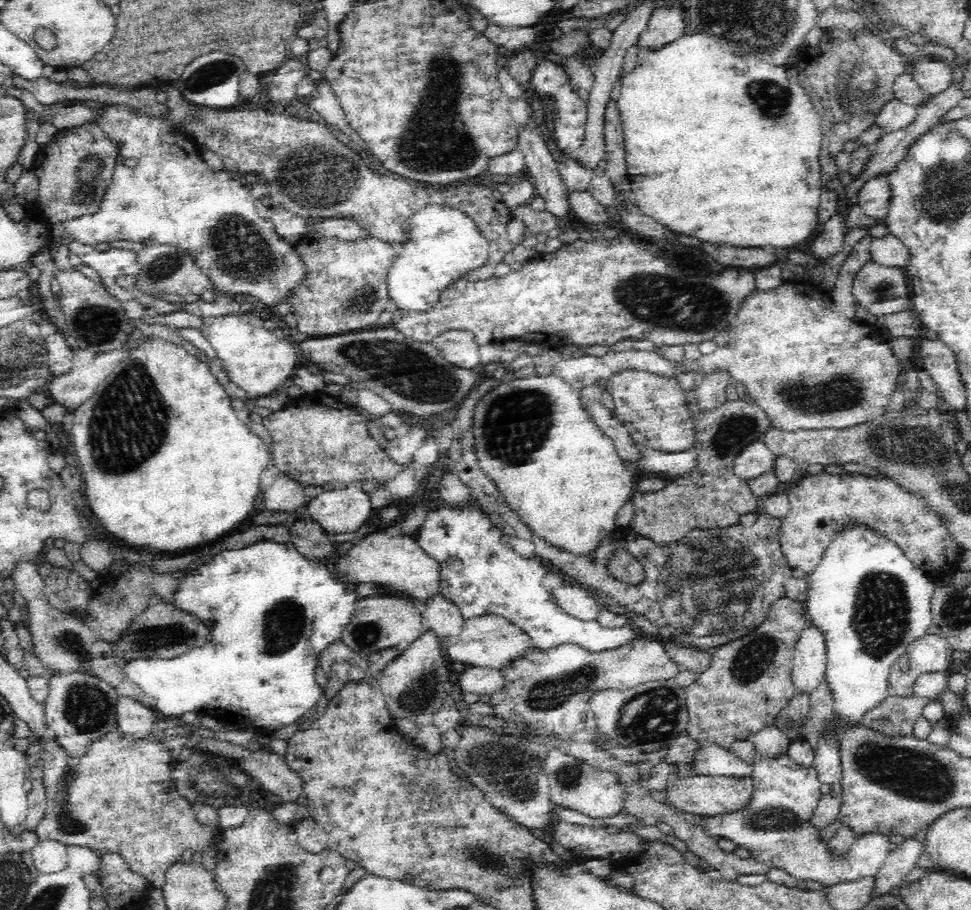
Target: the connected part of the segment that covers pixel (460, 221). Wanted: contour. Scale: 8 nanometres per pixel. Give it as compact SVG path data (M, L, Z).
M431 203L412 211L405 219L405 231L403 242L392 242L395 255L390 263L387 276L389 295L392 308L426 310L439 301L442 292L450 286L466 279L480 268L489 255L489 242L482 233L477 222L470 216L470 213L457 208L449 203Z

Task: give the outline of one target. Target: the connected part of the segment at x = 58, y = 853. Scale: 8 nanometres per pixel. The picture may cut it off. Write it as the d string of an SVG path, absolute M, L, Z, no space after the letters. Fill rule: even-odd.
M40 840L32 847L35 866L40 873L54 874L70 868L70 855L67 845L57 840Z

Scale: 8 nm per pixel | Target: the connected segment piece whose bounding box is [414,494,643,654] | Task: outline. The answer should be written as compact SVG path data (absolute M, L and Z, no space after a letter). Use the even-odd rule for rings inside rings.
M474 494L466 502L443 507L428 508L425 522L415 532L416 543L422 551L438 563L439 582L438 591L452 599L463 613L463 618L472 618L486 614L496 614L506 618L506 621L518 627L527 636L528 650L548 650L560 645L576 645L587 653L600 654L605 650L612 650L619 646L630 644L635 638L643 636L634 626L626 628L608 628L599 620L580 619L563 610L556 597L556 593L546 588L544 580L550 573L536 556L528 558L516 552L510 544L506 528L496 524L494 518L488 514L482 501Z

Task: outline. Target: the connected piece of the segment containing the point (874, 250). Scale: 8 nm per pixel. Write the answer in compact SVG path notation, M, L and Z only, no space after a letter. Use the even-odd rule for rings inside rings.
M887 234L879 239L872 239L869 244L869 261L886 268L904 270L909 259L908 247L895 236Z

